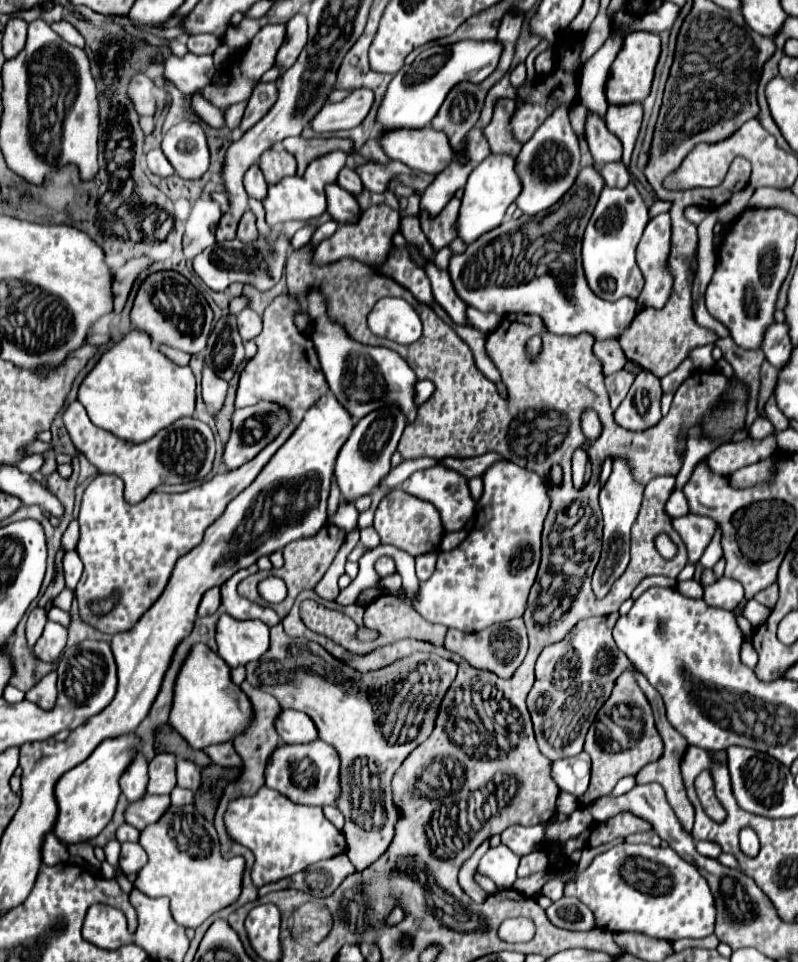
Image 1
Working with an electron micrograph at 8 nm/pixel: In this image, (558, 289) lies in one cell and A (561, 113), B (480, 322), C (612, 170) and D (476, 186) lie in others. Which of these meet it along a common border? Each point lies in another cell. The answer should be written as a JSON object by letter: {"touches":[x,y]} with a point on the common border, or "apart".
{"A":{"touches":[558,200]},"B":{"touches":[484,311]},"C":{"touches":[602,176]},"D":{"touches":[487,231]}}

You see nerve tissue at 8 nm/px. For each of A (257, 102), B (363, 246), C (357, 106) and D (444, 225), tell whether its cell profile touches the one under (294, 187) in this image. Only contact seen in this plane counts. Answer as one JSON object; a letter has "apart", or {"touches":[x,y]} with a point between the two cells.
{"A":"apart","B":"apart","C":"apart","D":"apart"}

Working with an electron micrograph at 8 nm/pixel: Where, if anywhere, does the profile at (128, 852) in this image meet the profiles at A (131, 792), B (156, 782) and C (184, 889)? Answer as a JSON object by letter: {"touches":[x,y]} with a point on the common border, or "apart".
{"A":"apart","B":"apart","C":{"touches":[146,856]}}

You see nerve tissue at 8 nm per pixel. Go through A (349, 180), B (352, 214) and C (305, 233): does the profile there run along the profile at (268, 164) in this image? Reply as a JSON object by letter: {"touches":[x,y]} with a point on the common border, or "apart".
{"A":"apart","B":"apart","C":"apart"}

